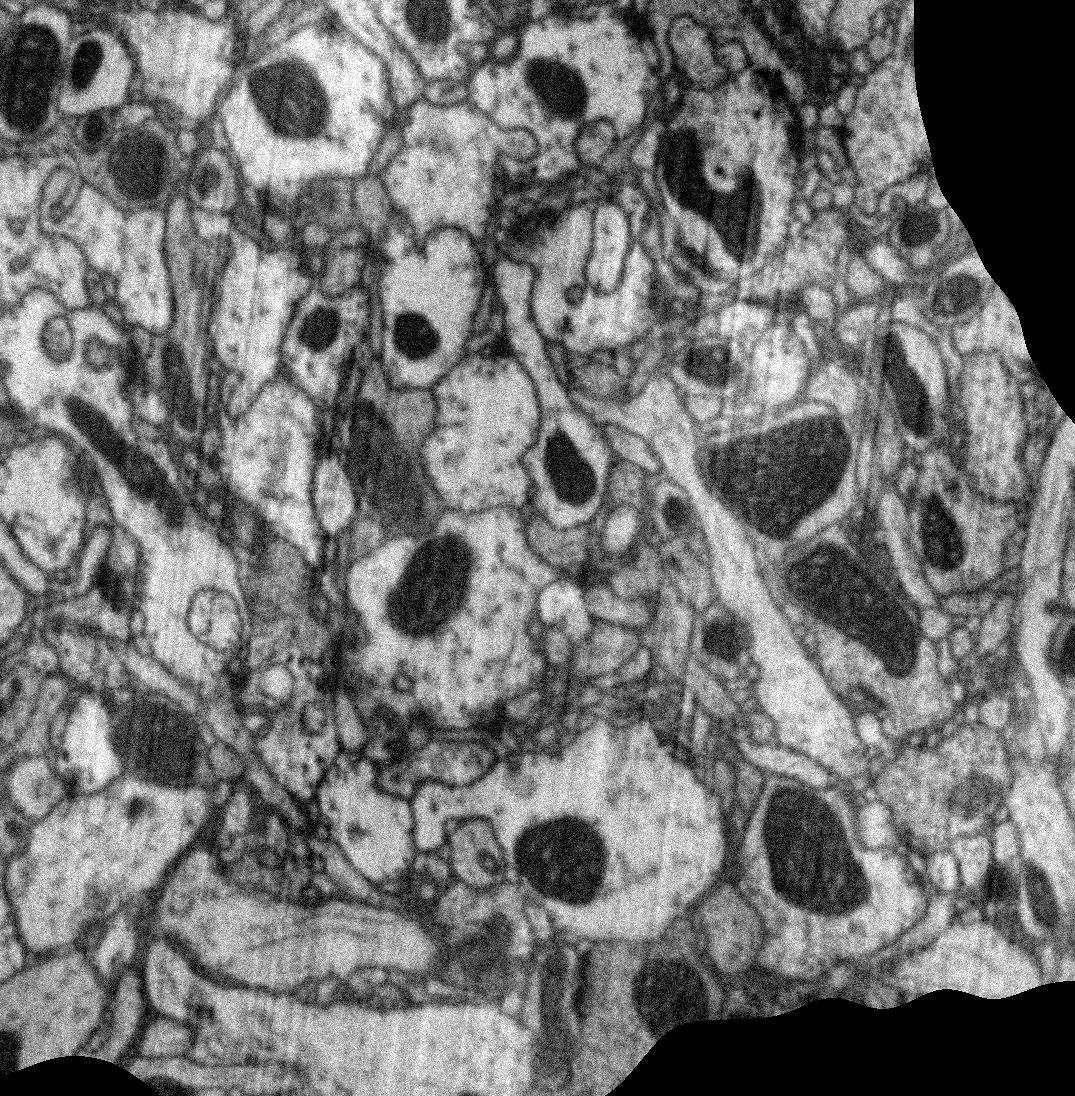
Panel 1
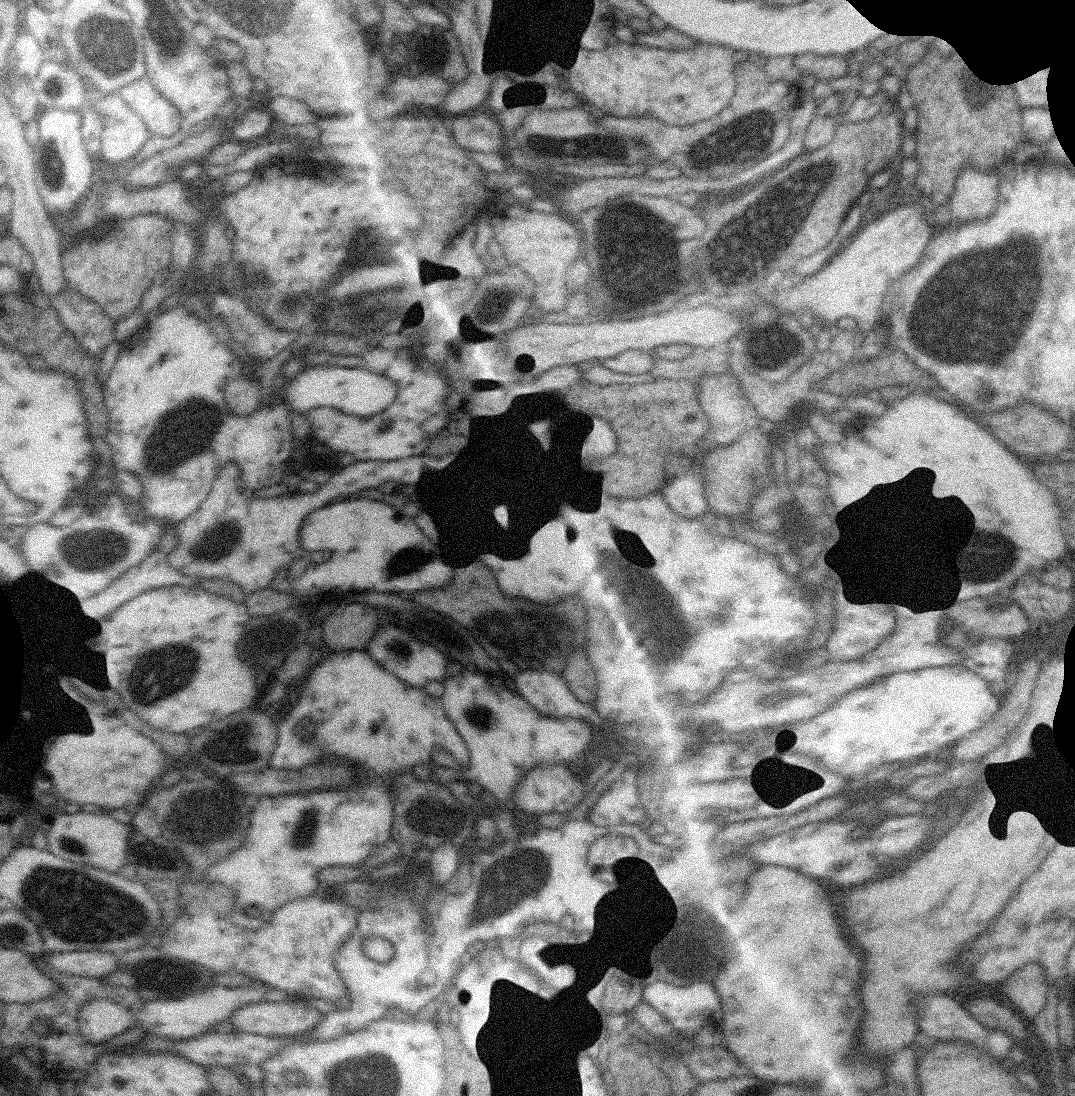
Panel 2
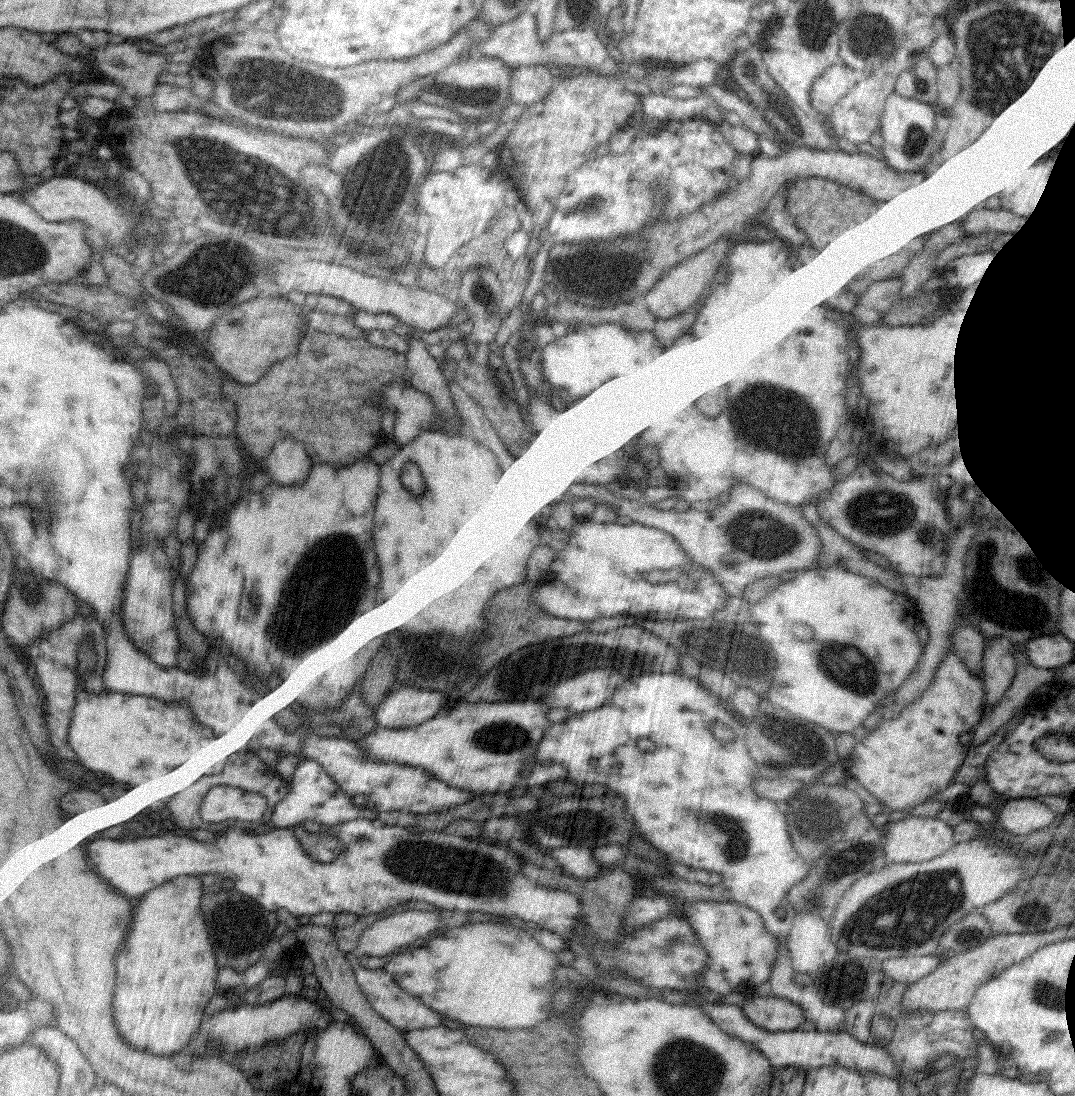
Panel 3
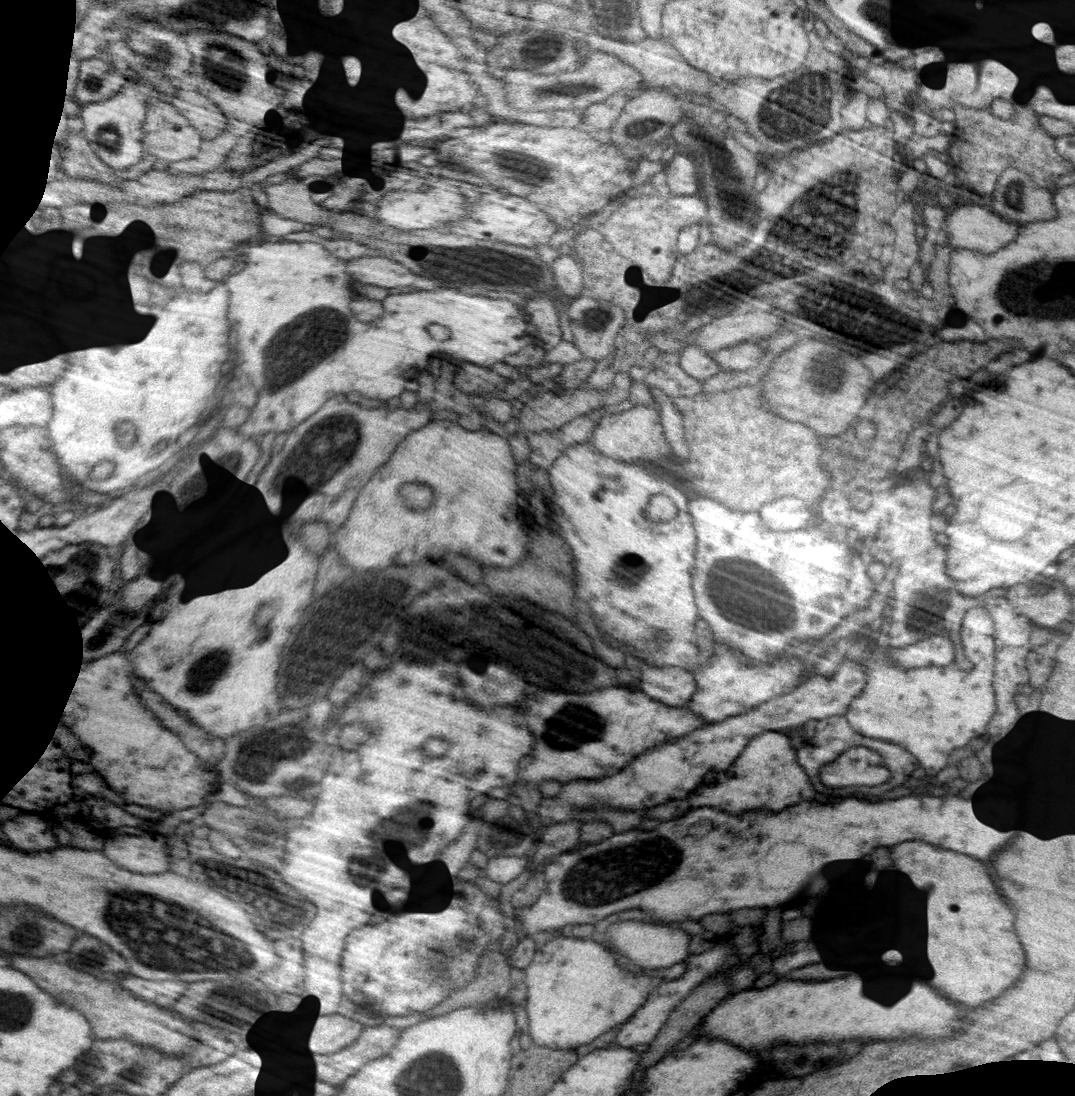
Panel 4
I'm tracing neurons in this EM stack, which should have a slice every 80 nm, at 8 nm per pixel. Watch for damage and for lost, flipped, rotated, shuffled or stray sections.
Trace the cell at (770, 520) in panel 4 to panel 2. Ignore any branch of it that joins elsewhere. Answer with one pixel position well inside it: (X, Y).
(686, 496)

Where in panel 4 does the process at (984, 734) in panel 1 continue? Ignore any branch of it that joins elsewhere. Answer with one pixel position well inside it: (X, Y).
(981, 145)

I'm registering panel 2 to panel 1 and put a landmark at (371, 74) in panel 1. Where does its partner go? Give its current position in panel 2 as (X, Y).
(147, 603)

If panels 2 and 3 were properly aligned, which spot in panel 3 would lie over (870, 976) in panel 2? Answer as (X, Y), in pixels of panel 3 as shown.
(105, 974)

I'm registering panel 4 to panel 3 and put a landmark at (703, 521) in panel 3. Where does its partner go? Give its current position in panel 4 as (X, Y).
(379, 420)

